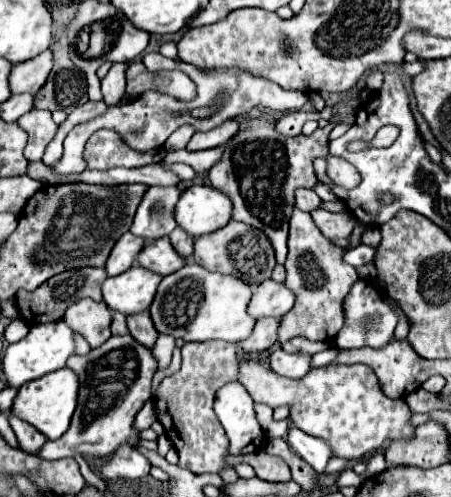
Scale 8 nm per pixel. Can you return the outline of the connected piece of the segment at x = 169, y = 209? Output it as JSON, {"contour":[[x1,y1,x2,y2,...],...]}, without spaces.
{"contour":[[149,187,129,231,145,241,169,235,177,227,177,223,173,223,173,207,179,195,179,187]]}

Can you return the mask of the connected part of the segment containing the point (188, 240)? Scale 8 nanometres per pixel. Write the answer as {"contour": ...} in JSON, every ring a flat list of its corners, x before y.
{"contour":[[179,227,169,235,171,239,171,245,173,249,185,259,185,261,191,261,191,255,193,255,193,237,185,235,185,231,181,231]]}

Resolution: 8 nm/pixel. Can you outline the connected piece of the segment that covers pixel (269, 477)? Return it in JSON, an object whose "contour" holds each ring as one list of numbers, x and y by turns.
{"contour":[[255,451,251,455,243,455,241,461,249,463,255,469,257,477,261,477,265,481,289,481,291,479,287,463,281,457,267,455,265,451]]}

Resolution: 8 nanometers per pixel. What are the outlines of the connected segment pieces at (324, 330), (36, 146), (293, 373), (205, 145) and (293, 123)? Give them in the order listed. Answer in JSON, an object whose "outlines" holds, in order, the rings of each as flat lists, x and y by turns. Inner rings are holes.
{"outlines":[[[297,207,289,219,287,247,289,253,284,264,285,285,295,293,295,305,281,319,277,341,285,343,293,337,305,337,309,341,331,341,343,327,343,299,359,275,341,259,343,249,325,239,321,231,317,231,317,225,311,221,311,215,299,211]],[[33,109,33,111,25,113,17,123,21,129,25,129,29,133,29,141,23,151,25,159,39,161,43,157,47,143,55,137,55,131,57,131,57,125,51,119,51,111]],[[275,349,269,355,269,367,281,377,301,379,311,369,309,359,311,355,305,355,305,353,285,353,283,349]],[[225,121,221,127,211,129,207,133,195,133,187,145,187,151,201,151,201,149,211,149,221,143,227,143,235,133,239,125,233,125,233,121]],[[291,111,287,115,283,115,281,119,275,121,275,129,281,133,281,135,289,135,289,137,295,137,301,133,301,127,305,121,309,119,319,119,319,113,303,113,303,111]]]}

